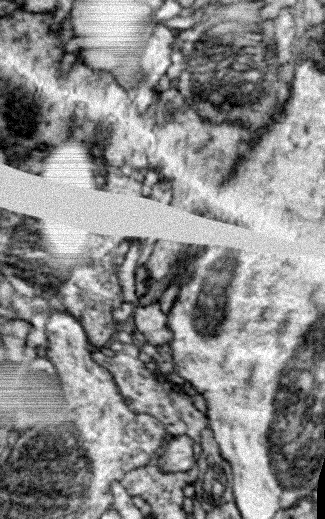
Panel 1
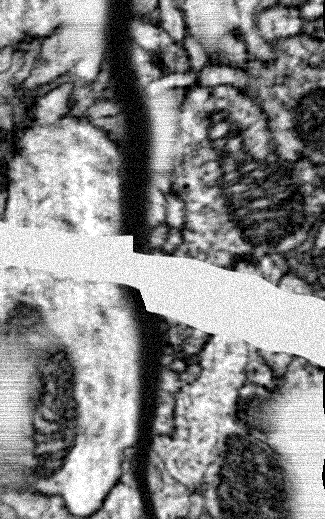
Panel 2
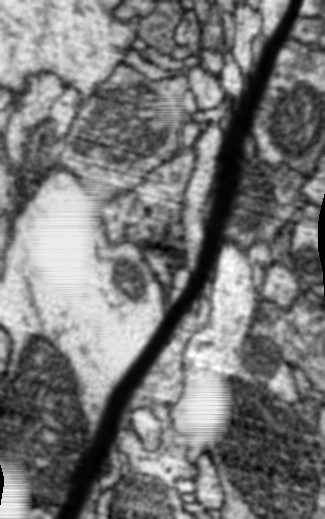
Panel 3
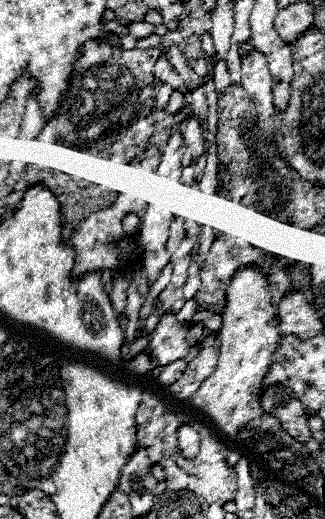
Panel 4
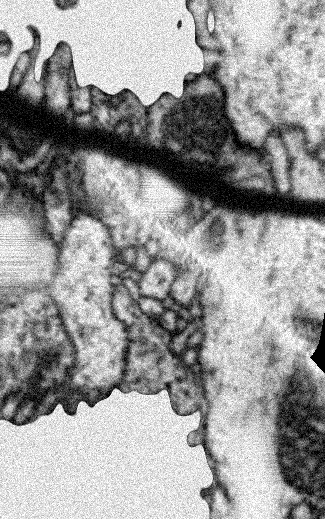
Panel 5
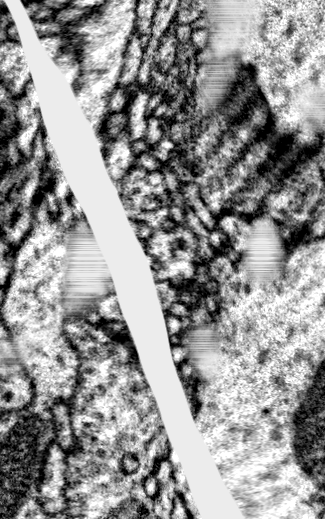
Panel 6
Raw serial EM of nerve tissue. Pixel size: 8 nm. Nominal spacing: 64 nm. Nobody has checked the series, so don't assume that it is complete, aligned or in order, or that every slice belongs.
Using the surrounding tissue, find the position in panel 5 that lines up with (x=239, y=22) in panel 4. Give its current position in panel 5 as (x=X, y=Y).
(x=64, y=63)

